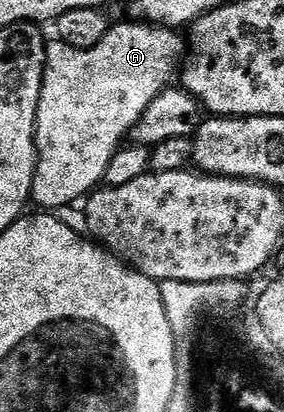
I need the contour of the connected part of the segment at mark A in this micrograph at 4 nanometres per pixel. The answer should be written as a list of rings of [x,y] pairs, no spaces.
[[[126,22],[108,26],[103,40],[92,47],[48,42],[35,122],[37,158],[31,197],[34,206],[39,206],[36,208],[58,209],[86,200],[106,180],[109,161],[141,121],[145,109],[172,86],[171,78],[180,70],[185,39],[178,30]]]

